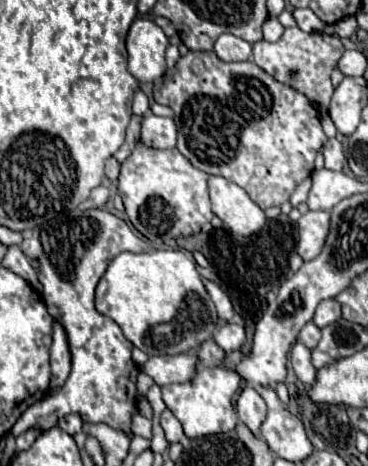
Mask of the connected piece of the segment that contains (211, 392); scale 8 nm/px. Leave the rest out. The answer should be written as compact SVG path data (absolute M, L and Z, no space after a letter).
M214 340L204 342L196 350L200 358L198 374L194 380L186 384L168 384L162 386L162 396L166 406L174 412L174 416L180 420L184 434L188 438L200 438L200 436L210 436L210 434L220 434L220 432L230 432L236 426L236 410L234 410L234 394L240 388L240 378L234 372L228 372L222 364L220 358L226 354L222 348L216 346Z

